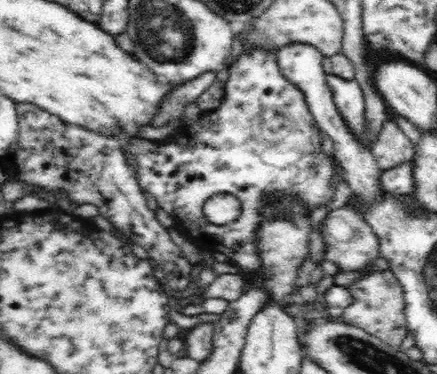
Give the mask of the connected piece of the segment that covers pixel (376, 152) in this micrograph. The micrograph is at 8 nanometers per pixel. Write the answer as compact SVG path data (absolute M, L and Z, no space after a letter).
M393 120L384 123L371 152L382 171L396 168L415 157L411 140Z

